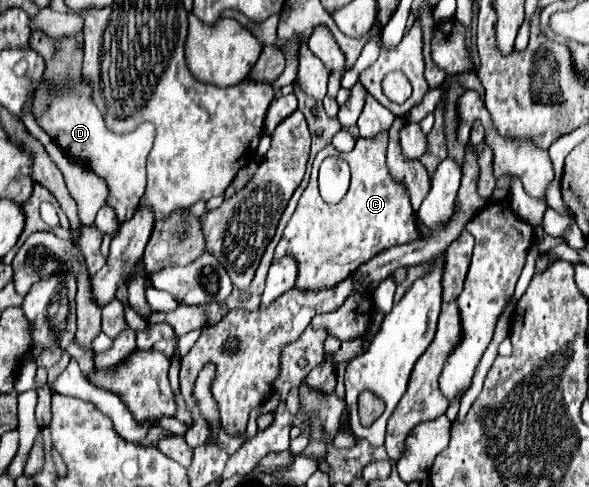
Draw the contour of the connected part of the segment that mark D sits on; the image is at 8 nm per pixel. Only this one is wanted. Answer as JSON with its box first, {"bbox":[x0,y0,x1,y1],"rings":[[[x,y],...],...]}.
{"bbox":[36,83,154,223],"rings":[[[80,83],[78,91],[54,95],[50,109],[42,117],[36,117],[36,121],[62,147],[66,155],[82,161],[108,183],[110,193],[106,203],[116,209],[120,223],[124,223],[136,213],[140,195],[144,193],[144,183],[146,183],[144,163],[146,163],[148,151],[152,149],[152,139],[154,139],[152,125],[138,125],[128,135],[112,133],[104,125],[104,119],[98,107],[92,103],[86,83]]]}

